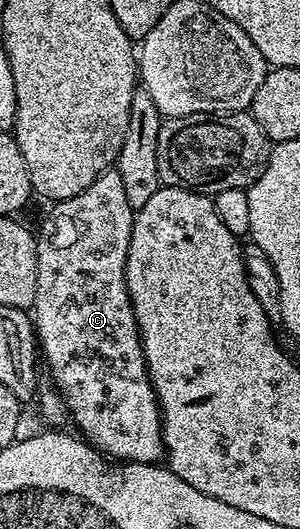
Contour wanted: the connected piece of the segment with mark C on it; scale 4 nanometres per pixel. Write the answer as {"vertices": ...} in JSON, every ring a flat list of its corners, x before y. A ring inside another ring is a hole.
{"vertices":[[117,168,107,169,86,191,74,195,65,201,57,201,52,209,44,217,40,229,36,233,36,250,38,251,38,283,34,291,34,303,31,312,34,314,34,328,38,338,38,349,42,354,42,361,48,364,52,372,51,384,64,400,64,408,70,421,73,421,80,430,79,436,87,441,93,449,99,449,101,453,120,463,135,463,137,465,155,465,165,456,164,451,164,423,160,415,160,400,156,397,156,388,152,386,152,380,148,377,148,368,144,358,144,348,140,342,140,328,134,315,132,300,128,294,128,280,126,279,126,259,130,247,130,235,132,234,132,209,122,187,122,175]]}

